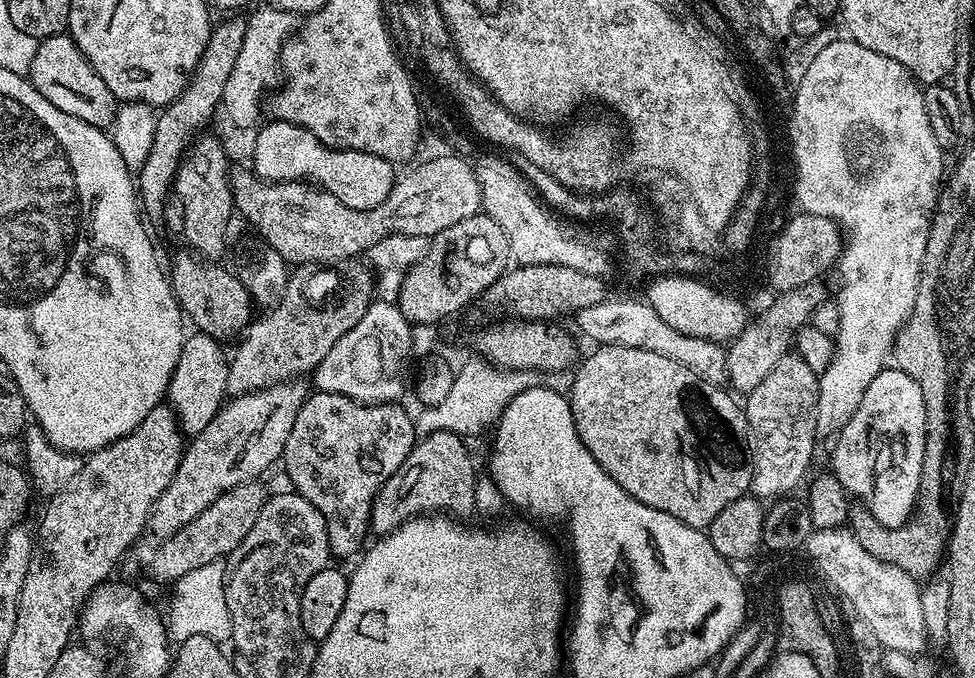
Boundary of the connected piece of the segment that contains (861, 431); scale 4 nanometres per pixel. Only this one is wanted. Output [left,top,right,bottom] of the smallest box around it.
[831,366,927,528]

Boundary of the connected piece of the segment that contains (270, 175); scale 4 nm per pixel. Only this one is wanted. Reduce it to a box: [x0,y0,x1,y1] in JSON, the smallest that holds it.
[252,120,395,210]

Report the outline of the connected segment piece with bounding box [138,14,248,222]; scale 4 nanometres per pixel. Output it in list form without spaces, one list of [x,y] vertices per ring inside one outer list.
[[[243,15],[229,16],[232,16],[229,20],[224,20],[221,24],[219,21],[213,27],[210,42],[206,42],[206,50],[184,88],[184,93],[157,115],[154,143],[150,146],[150,154],[146,154],[146,162],[138,169],[138,199],[143,215],[149,221],[162,221],[162,206],[173,191],[180,160],[192,145],[194,137],[203,129],[200,127],[210,123],[212,115],[221,107],[226,82],[230,82],[230,74],[234,71],[234,58],[238,58],[238,50],[242,48],[248,25]]]

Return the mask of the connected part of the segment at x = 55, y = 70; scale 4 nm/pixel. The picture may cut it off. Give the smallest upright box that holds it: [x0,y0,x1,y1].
[29,36,118,129]

